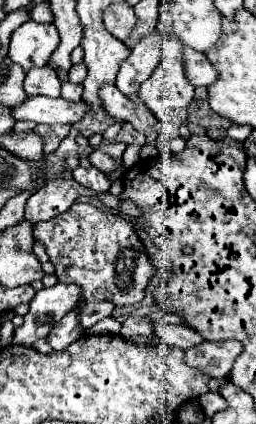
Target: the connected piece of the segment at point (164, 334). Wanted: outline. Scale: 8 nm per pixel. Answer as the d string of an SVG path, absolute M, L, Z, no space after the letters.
M155 321L153 329L157 329L157 337L165 345L179 347L179 349L189 349L191 345L197 345L199 341L203 341L199 337L199 333L195 333L187 325L171 325L171 323L163 323L163 321Z

